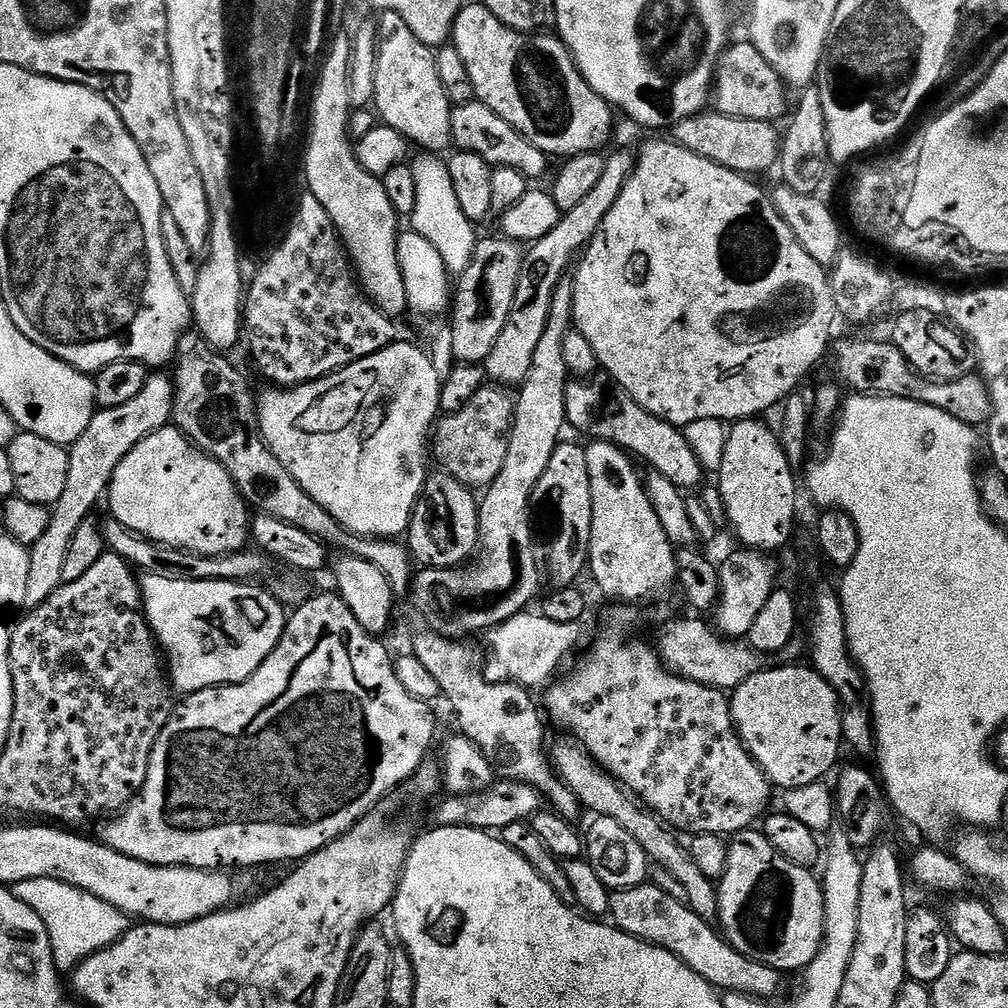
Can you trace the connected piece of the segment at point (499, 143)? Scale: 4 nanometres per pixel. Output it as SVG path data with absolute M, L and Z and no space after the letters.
M473 102L470 104L457 104L452 109L450 118L450 130L452 131L453 145L459 151L473 152L491 164L493 168L513 168L522 173L530 182L536 182L540 175L547 170L550 158L538 146L530 143L510 122L498 118L490 106Z

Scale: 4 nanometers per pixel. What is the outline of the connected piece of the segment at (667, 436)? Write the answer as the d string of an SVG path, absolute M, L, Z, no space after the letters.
M576 378L565 387L567 423L571 427L573 424L582 435L589 435L592 440L616 444L637 461L645 460L651 471L662 474L662 478L670 478L670 482L674 482L681 490L699 489L702 469L683 431L677 425L647 412L635 398L619 387L611 383L603 384L596 379Z

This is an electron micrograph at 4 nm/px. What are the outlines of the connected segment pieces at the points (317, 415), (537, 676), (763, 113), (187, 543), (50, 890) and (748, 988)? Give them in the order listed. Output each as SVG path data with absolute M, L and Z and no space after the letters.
M393 342L362 358L353 364L347 364L345 368L340 368L329 376L323 376L321 380L312 380L308 384L298 384L295 388L280 388L279 390L268 390L264 397L258 400L258 417L260 435L263 437L265 446L273 452L274 458L290 470L294 482L322 506L336 519L338 523L349 532L354 532L358 536L371 536L373 538L400 538L407 533L408 523L412 517L412 511L416 505L416 500L422 494L424 483L430 475L428 460L430 464L430 433L441 415L440 411L440 386L442 377L438 370L432 365L432 357L427 351L424 352L416 344L400 344Z
M525 610L487 633L488 656L486 652L484 676L492 684L521 684L529 690L543 689L557 679L564 659L579 646L580 624L550 622L550 618L543 614L531 616L530 613Z
M750 42L733 43L724 49L724 55L716 63L716 75L712 85L711 99L717 113L736 119L775 121L784 100L785 85L780 75L762 58L762 54Z
M169 426L158 430L154 434L150 434L145 440L138 442L134 446L134 450L130 450L130 454L126 454L126 458L122 458L122 462L114 470L114 474L112 475L112 485L109 486L106 493L106 504L112 507L112 512L110 512L111 519L117 520L118 523L126 526L131 532L137 532L137 534L143 536L145 540L153 540L166 546L181 548L187 552L197 552L203 556L227 556L230 552L241 551L250 540L250 508L249 505L244 503L244 497L241 496L239 490L236 489L236 484L230 478L230 474L214 457L208 456L205 452L201 452L199 448L175 426Z
M38 878L13 884L11 890L22 902L26 902L26 906L30 906L30 910L38 914L38 918L42 918L50 934L54 962L64 974L71 973L76 965L83 962L88 956L109 948L130 927L129 917L117 908L102 902L102 898L94 898L94 894L70 886L66 882Z
M645 882L637 888L621 888L611 893L610 920L615 927L645 940L647 944L665 948L717 990L741 992L757 998L772 998L779 993L776 991L780 988L781 973L762 962L746 958L746 954L738 954L738 950L734 950L734 946L730 946L709 921L698 918L683 899L676 897L675 900L670 893L652 883Z

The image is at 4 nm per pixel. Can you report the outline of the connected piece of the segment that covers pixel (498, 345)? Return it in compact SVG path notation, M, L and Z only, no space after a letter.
M616 152L612 157L609 155L604 162L602 178L590 189L589 196L578 206L574 206L574 210L563 213L558 226L554 226L554 230L550 230L550 234L546 234L546 238L538 238L534 241L525 251L524 261L518 274L518 288L514 294L512 313L506 326L502 326L502 334L498 334L498 342L494 342L494 350L490 350L490 358L486 358L482 365L485 377L489 381L500 386L516 386L530 370L530 366L534 362L534 350L538 350L538 342L542 338L542 334L546 330L546 322L550 318L550 302L554 298L554 290L559 286L560 281L565 279L567 272L564 271L567 270L572 255L576 251L577 255L581 250L587 248L588 243L596 237L600 223L604 221L606 214L610 214L610 206L614 206L614 202L618 198L618 194L622 192L622 186L628 181L633 167L633 153L632 156L628 152Z

